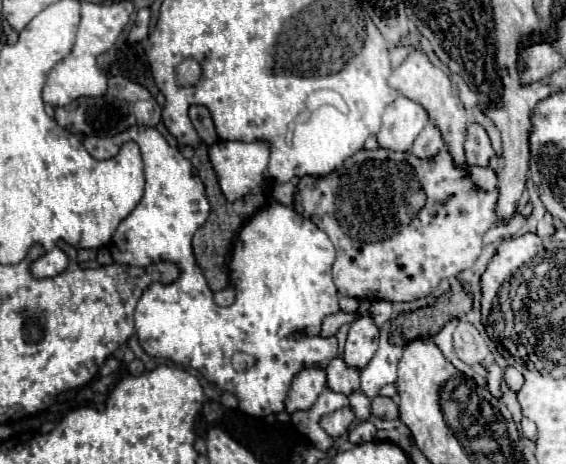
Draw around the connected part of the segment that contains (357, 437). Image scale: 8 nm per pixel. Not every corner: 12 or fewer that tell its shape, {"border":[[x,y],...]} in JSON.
{"border":[[361,421],[349,431],[349,441],[357,445],[375,439],[377,427]]}

